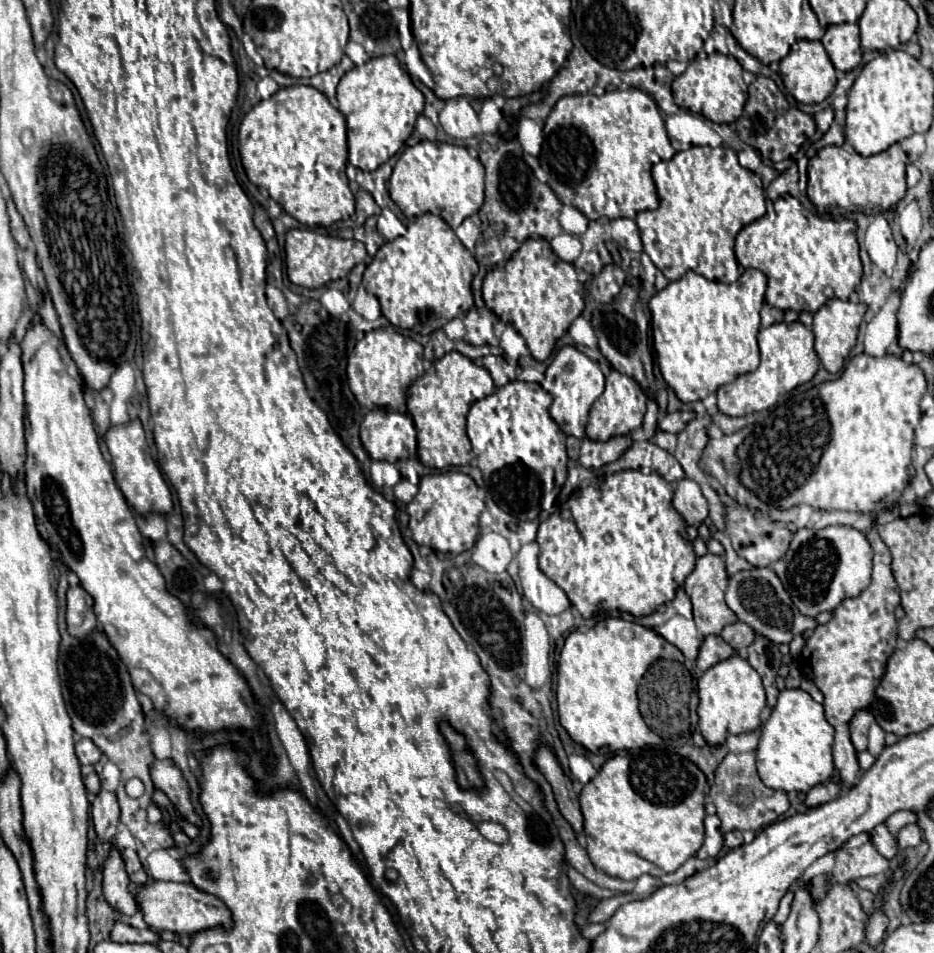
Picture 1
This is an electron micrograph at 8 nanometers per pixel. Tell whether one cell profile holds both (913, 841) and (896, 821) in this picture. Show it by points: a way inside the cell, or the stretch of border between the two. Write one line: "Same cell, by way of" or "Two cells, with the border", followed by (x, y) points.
Two cells, with the border (897, 841), (899, 831), (903, 827), (905, 827), (905, 825), (916, 824)

